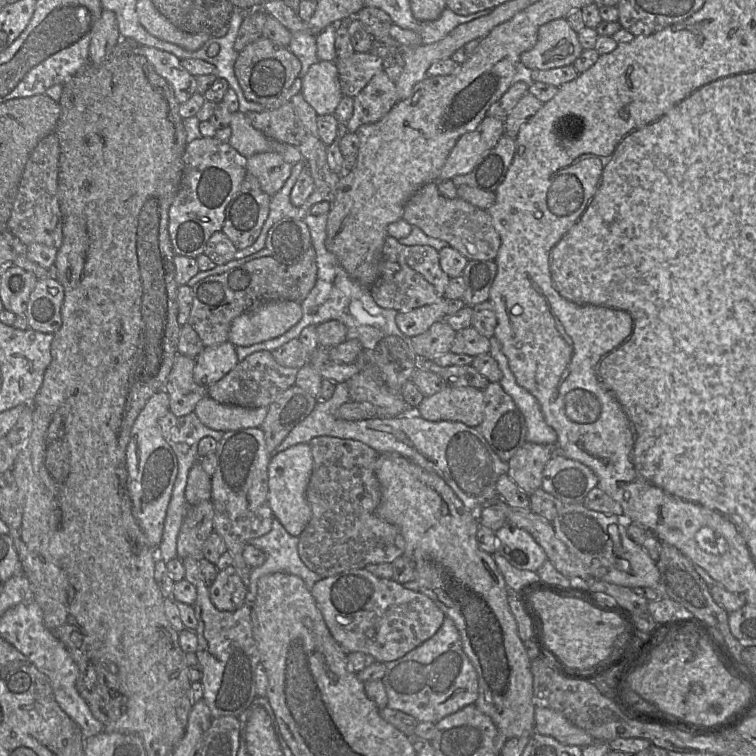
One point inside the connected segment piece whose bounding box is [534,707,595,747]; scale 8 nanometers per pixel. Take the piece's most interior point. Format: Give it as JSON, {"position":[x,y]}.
{"position":[549,722]}

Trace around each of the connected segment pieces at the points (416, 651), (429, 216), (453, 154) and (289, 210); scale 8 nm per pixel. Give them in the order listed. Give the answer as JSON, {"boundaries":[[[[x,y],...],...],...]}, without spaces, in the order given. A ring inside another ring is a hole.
{"boundaries":[[[[445,616],[438,631],[403,657],[386,663],[382,678],[387,707],[412,715],[419,722],[438,723],[444,717],[474,704],[478,698],[478,676],[462,648],[453,620]]],[[[436,181],[422,185],[408,199],[402,219],[411,226],[418,227],[426,235],[444,241],[470,260],[495,260],[501,239],[494,228],[487,210],[480,209],[456,197],[449,199],[440,194]]],[[[486,115],[473,131],[459,137],[446,159],[438,181],[471,172],[479,158],[497,144],[503,133],[504,121]]],[[[303,159],[293,165],[290,177],[283,187],[271,197],[269,215],[257,240],[249,247],[237,250],[234,255],[235,259],[241,259],[262,250],[265,247],[270,228],[279,220],[284,218],[304,220],[308,215],[306,208],[295,207],[290,201],[291,190],[305,165],[305,161],[306,160]]]]}

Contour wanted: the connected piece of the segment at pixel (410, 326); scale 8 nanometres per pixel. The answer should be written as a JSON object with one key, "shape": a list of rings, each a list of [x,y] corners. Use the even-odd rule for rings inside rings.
{"shape":[[[447,299],[428,304],[408,312],[398,312],[397,327],[407,337],[412,338],[426,332],[434,323],[446,319]]]}

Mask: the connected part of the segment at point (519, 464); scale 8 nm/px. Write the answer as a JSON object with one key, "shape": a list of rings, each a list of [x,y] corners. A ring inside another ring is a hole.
{"shape":[[[527,441],[509,460],[508,476],[528,496],[542,487],[543,471],[553,455],[557,453],[557,444],[544,445]]]}

